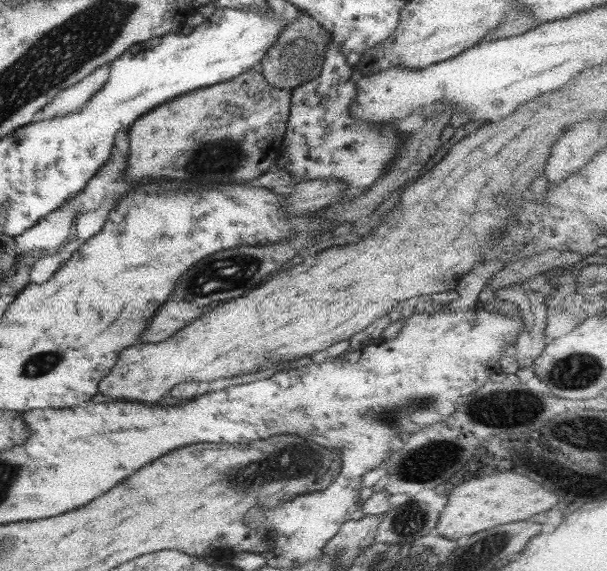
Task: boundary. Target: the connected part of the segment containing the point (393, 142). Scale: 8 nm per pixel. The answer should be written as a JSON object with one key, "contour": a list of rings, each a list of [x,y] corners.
{"contour":[[[331,41],[327,44],[327,52],[321,71],[317,78],[309,80],[307,83],[294,87],[291,91],[289,117],[286,125],[285,133],[282,141],[281,158],[285,161],[283,169],[297,181],[305,182],[315,179],[337,179],[345,188],[345,195],[341,200],[353,199],[359,197],[361,193],[365,193],[365,189],[377,179],[381,177],[391,159],[395,157],[397,151],[397,143],[400,139],[397,129],[393,126],[393,122],[385,124],[385,122],[373,123],[355,121],[355,118],[349,116],[349,106],[355,95],[355,88],[349,86],[351,82],[350,66],[345,62],[345,55],[339,50],[339,46]]]}

